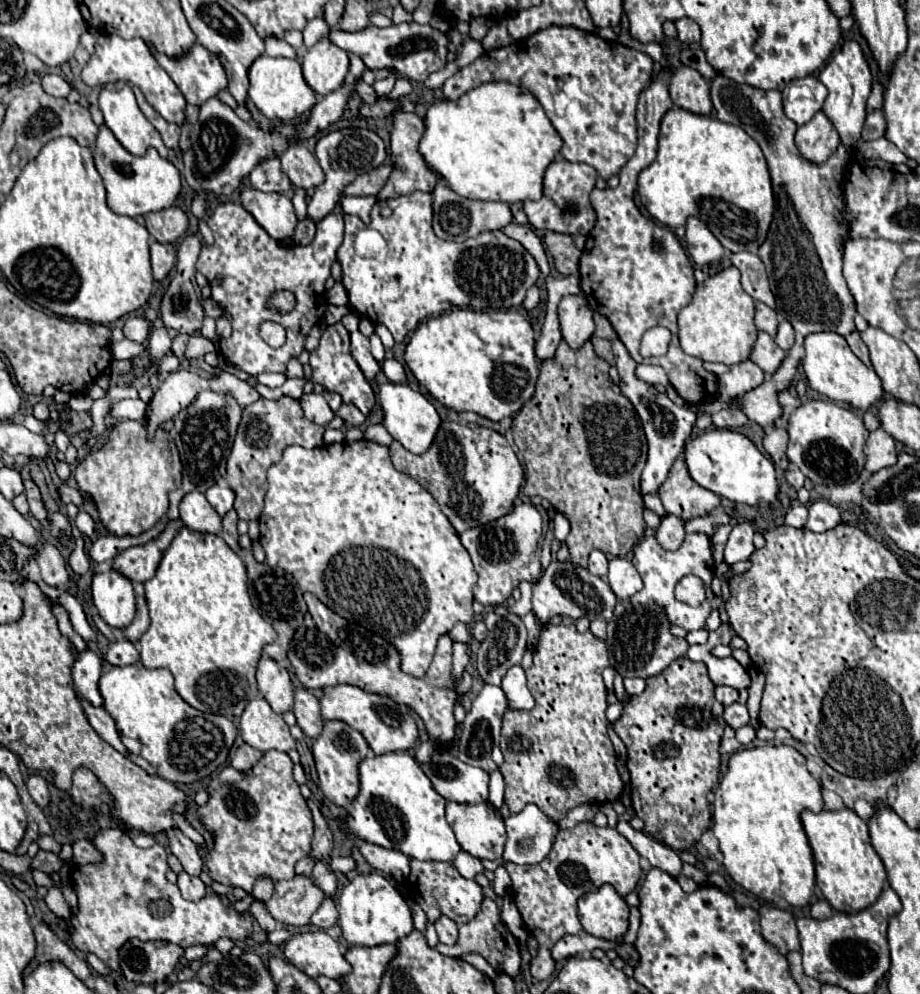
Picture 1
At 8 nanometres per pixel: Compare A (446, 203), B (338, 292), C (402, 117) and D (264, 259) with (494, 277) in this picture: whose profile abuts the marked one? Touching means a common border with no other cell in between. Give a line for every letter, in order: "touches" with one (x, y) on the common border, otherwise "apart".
A: touches (447, 239)
B: touches (346, 292)
C: touches (404, 195)
D: touches (342, 237)

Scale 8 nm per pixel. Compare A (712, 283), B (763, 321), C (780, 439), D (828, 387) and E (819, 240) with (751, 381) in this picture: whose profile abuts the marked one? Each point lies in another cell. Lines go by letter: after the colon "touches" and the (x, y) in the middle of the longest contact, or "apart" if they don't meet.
A: touches (738, 362)
B: apart
C: apart
D: apart
E: touches (745, 392)

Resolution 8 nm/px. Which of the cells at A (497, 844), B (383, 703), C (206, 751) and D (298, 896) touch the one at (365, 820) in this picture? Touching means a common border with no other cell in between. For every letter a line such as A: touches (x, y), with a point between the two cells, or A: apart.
A: touches (451, 827)
B: touches (387, 753)
C: apart
D: apart

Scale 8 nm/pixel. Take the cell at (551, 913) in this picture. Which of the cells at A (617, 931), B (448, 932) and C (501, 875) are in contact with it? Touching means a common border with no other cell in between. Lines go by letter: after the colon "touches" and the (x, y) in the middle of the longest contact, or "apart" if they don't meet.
A: touches (593, 891)
B: apart
C: touches (510, 878)

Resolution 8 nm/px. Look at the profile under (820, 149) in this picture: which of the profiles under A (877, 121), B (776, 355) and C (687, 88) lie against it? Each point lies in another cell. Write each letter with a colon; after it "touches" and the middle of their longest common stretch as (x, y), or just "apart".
A: apart
B: apart
C: apart

